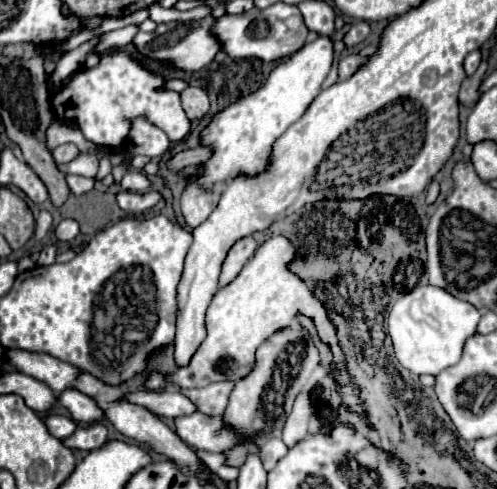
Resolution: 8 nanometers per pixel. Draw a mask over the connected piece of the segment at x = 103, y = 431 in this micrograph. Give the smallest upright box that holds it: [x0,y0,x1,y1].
[61,424,107,450]

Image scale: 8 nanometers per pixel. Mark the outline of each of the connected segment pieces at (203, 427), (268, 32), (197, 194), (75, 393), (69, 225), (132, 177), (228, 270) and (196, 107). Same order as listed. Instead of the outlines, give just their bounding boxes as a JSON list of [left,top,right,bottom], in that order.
[[175,412,237,452],[211,2,309,62],[181,186,219,228],[57,388,105,424],[55,220,79,242],[121,170,149,192],[219,236,257,286],[181,88,209,124]]

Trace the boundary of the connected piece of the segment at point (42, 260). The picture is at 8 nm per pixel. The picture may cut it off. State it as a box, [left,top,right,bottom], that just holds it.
[37,244,57,266]

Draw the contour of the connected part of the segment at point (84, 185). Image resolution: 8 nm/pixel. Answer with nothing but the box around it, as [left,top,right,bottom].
[67,176,95,196]

